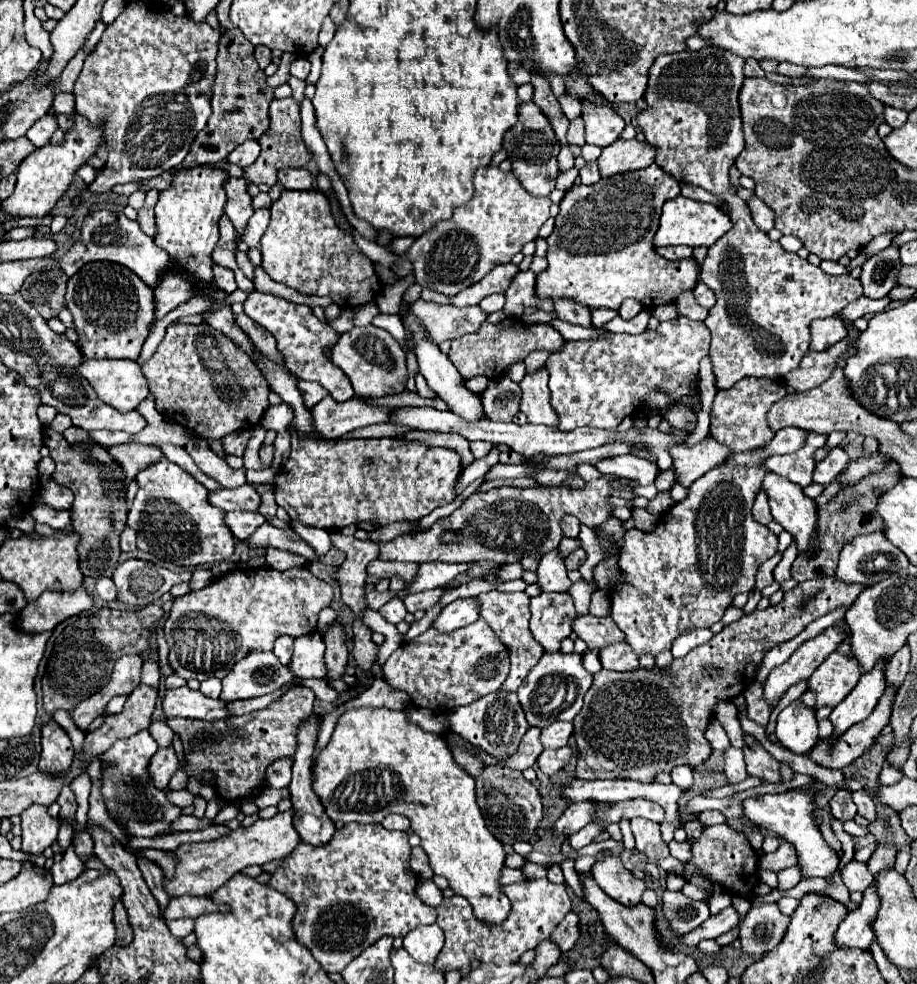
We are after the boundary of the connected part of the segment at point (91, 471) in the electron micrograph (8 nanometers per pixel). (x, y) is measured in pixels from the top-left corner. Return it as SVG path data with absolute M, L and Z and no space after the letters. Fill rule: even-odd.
M44 435L44 445L50 449L50 457L56 463L56 471L52 479L74 493L72 505L72 521L74 531L80 533L82 541L78 545L80 555L80 571L86 577L102 577L110 569L116 567L120 557L118 537L126 527L126 501L122 497L126 487L126 477L116 469L112 457L108 457L106 447L96 445L96 449L76 449L66 445L66 439L60 435ZM116 557L116 561L114 561ZM106 565L106 567L104 567Z

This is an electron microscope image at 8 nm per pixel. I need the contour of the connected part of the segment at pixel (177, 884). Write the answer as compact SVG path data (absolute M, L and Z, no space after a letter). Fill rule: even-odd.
M288 809L284 813L274 815L266 821L256 821L254 825L246 829L234 829L228 835L204 841L204 843L184 843L174 853L178 855L176 875L172 881L164 879L164 885L170 893L170 897L180 895L208 895L220 889L232 875L236 875L240 869L248 865L264 865L274 859L284 859L292 849L300 843L300 835L294 829L294 809Z

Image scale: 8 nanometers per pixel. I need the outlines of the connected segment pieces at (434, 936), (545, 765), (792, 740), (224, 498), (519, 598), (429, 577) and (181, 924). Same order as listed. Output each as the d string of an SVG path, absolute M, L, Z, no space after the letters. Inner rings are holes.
M438 925L416 927L404 937L404 949L420 963L434 963L444 947L444 933Z
M562 747L562 749L558 749L558 751L548 751L548 749L544 749L544 751L540 753L540 757L538 757L538 767L540 767L542 773L554 775L554 773L558 773L560 769L564 769L564 767L568 765L570 757L572 757L570 747Z
M798 701L780 711L776 719L776 739L796 755L808 755L817 744L818 725L812 709L800 707Z
M242 485L238 489L220 489L220 491L210 491L208 493L208 501L222 509L222 511L258 511L260 507L260 497L258 493L254 491L252 485Z
M490 591L486 595L478 595L478 601L480 601L480 611L482 611L480 617L492 627L496 637L500 637L500 641L504 641L504 645L508 645L508 649L512 649L510 675L504 681L504 685L500 687L500 691L518 691L518 687L522 685L528 671L544 655L544 649L540 649L540 643L532 637L532 633L528 633L528 601L530 601L530 597L526 593Z
M422 563L420 565L420 577L416 577L416 581L412 585L408 585L408 589L412 593L424 591L424 589L436 589L442 587L444 583L452 581L458 573L464 573L468 569L468 563L456 563L456 565L448 565L448 563Z
M176 919L176 921L166 921L170 933L174 937L184 939L186 935L190 935L194 931L194 919Z

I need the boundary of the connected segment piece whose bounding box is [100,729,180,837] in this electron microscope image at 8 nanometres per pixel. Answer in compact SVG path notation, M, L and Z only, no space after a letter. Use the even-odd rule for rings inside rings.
M144 729L128 739L116 741L102 757L102 795L108 805L108 811L120 815L126 823L126 829L134 837L156 837L164 835L168 825L180 817L180 807L170 805L166 799L166 791L158 791L150 785L148 777L148 761L156 753L158 745L152 735Z

